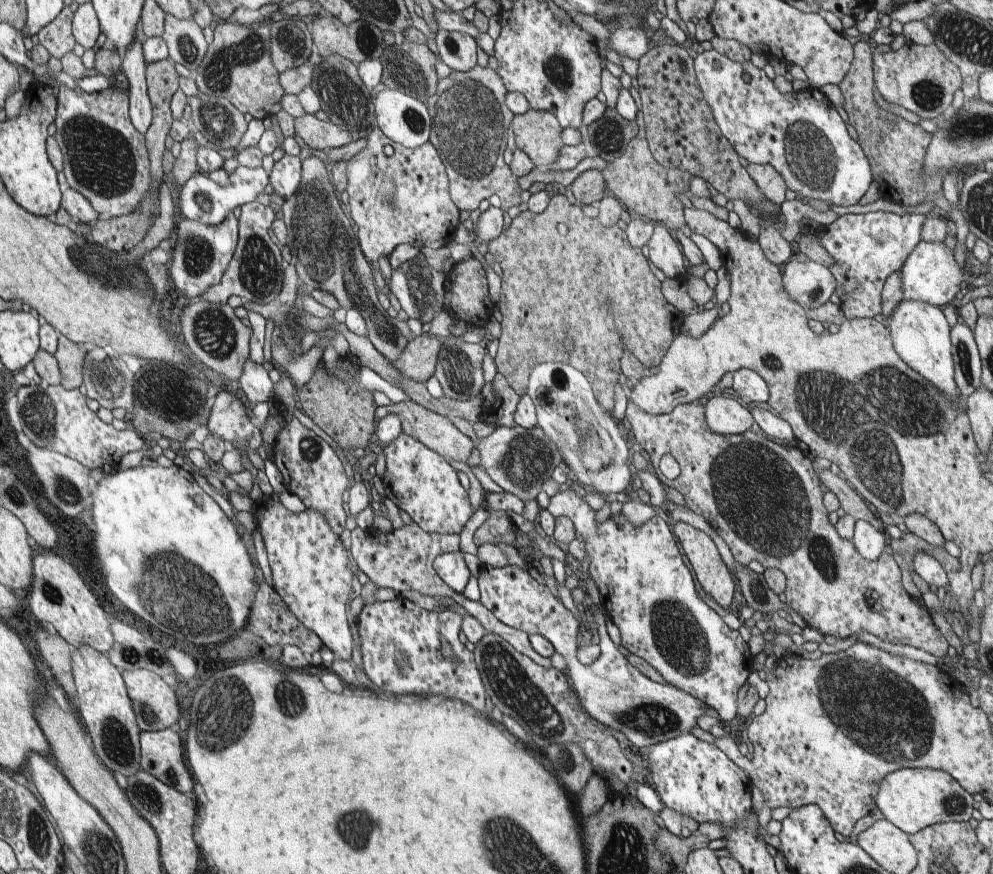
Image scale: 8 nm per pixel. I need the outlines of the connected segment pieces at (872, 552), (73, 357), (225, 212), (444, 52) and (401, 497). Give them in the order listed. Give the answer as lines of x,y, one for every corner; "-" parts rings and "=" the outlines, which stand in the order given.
864,520
855,522
855,530
851,542
854,544
856,552
864,560
868,560
868,562
877,560
884,552
887,539
884,537
884,533
874,528
872,524
=
59,334
54,358
58,362
60,376
62,376
60,386
66,387
68,390
82,388
82,364
84,364
86,356
87,351
84,345
74,344
66,336
=
240,165
228,174
228,180
228,184
222,187
210,179
208,174
201,171
195,173
179,190
179,214
207,226
220,225
236,207
254,202
259,194
271,189
271,176
263,167
250,169
=
438,30
434,40
441,60
451,70
469,72
477,66
478,45
470,34
=
401,433
388,446
382,447
386,456
386,474
382,479
384,494
398,509
410,515
426,533
460,532
464,522
474,514
470,510
464,488
458,482
456,470
411,435

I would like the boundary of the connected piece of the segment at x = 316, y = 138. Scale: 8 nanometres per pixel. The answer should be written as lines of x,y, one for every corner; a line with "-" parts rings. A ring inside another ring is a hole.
309,113
294,117
294,130
296,138
301,138
310,150
339,148
350,144
355,138
350,130
335,126
331,121
318,120

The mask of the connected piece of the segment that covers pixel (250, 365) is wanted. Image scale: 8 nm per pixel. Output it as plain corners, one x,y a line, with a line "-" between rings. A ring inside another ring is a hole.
246,360
244,372
239,379
239,391
247,405
252,407
262,402
270,403
273,398
274,384
269,377
269,368
265,364
254,364
252,360

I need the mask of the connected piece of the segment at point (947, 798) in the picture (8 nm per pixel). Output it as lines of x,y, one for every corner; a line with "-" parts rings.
915,767
900,768
886,774
880,782
875,807
893,826
910,835
937,823
969,821
974,812
974,802
973,796
942,770

